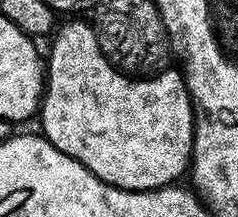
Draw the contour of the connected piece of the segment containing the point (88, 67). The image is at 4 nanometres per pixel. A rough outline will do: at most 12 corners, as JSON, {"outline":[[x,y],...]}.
{"outline":[[94,24],[52,36],[40,134],[121,191],[193,158],[180,70],[130,77]]}

